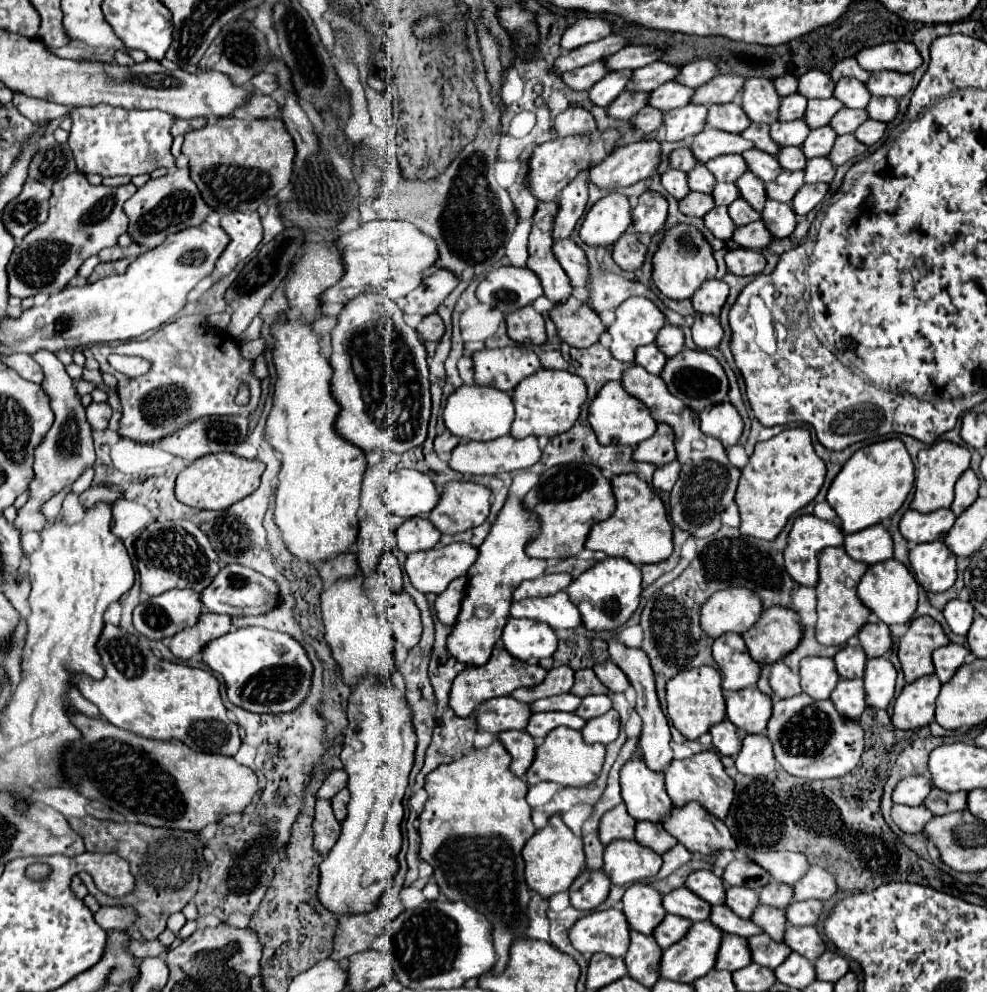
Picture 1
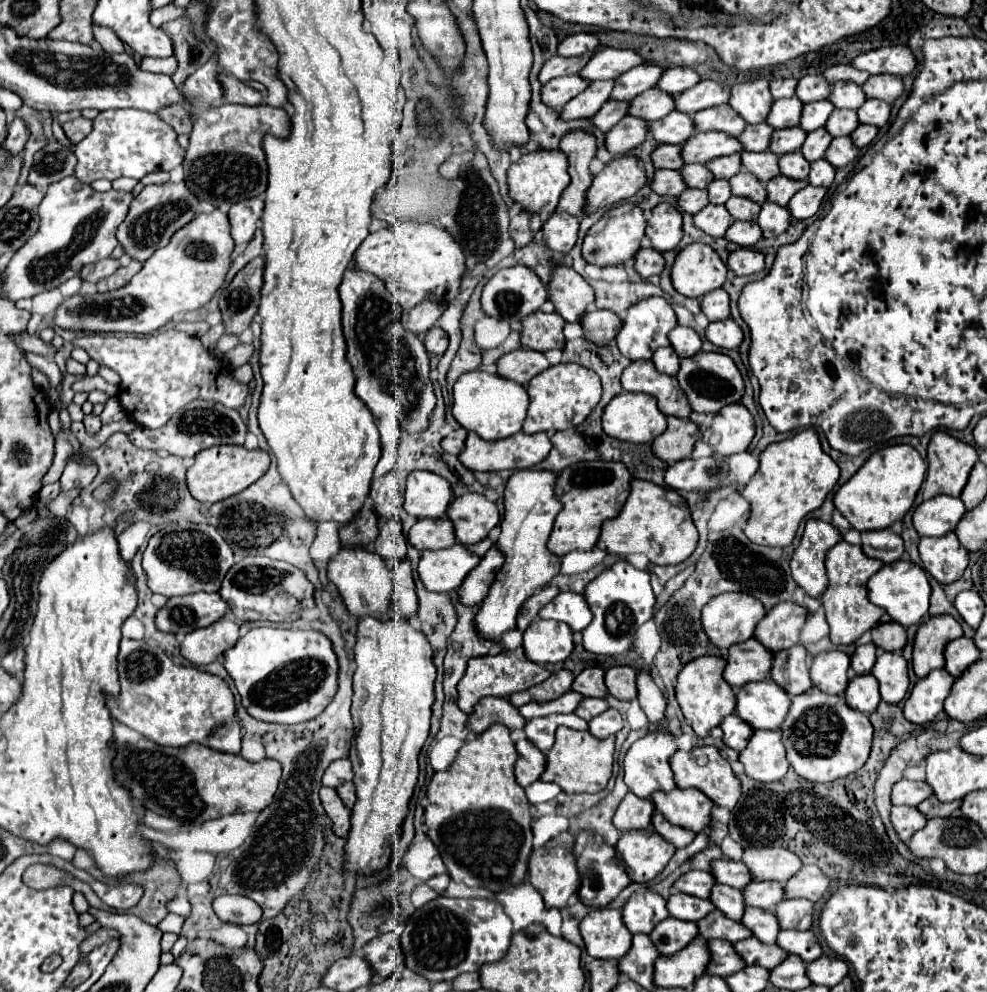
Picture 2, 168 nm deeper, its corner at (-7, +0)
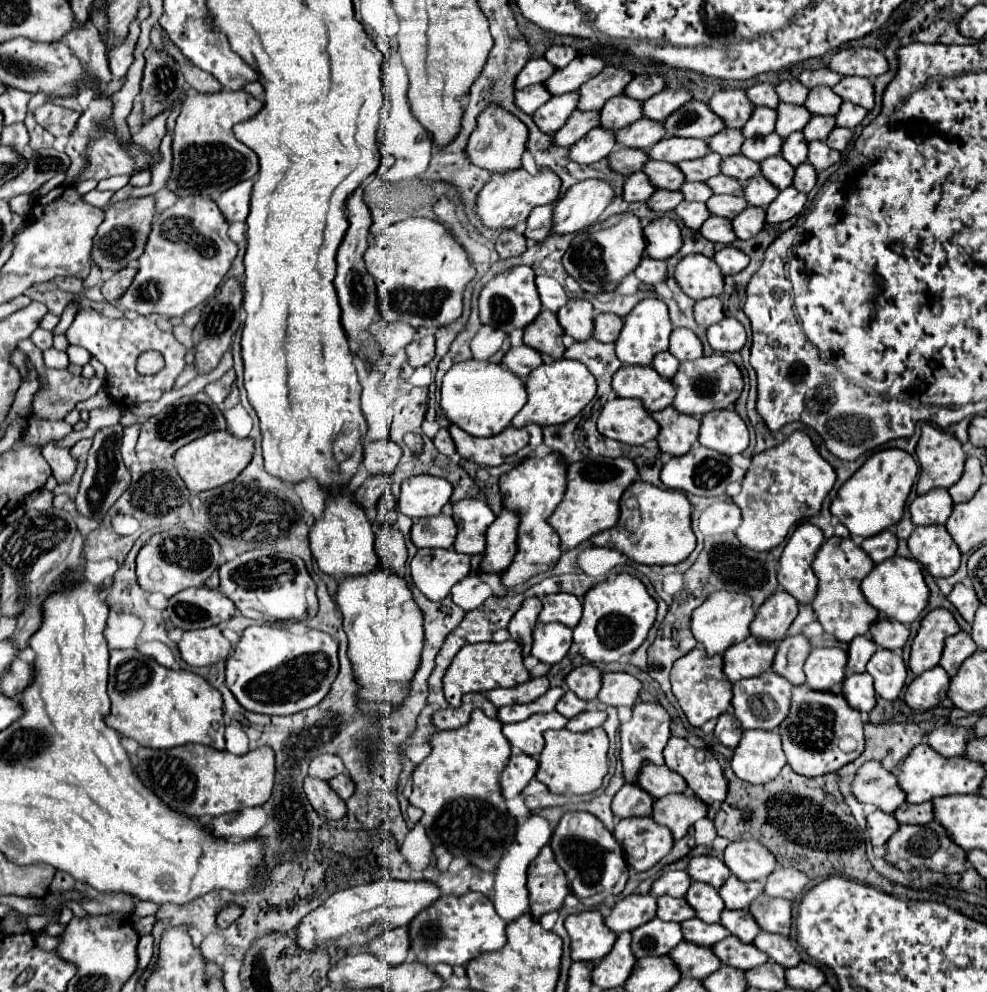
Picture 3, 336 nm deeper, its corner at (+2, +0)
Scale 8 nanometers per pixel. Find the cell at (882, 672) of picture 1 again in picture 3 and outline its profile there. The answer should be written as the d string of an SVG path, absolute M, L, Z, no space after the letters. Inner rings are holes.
M879 648L867 664L867 672L875 680L875 692L885 700L897 700L907 678L905 662L899 654Z

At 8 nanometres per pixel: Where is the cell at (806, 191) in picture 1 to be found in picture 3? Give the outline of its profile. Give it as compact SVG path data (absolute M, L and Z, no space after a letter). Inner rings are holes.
M789 186L779 192L779 196L767 206L767 222L781 224L785 220L795 218L807 202L807 194L801 194L797 188Z

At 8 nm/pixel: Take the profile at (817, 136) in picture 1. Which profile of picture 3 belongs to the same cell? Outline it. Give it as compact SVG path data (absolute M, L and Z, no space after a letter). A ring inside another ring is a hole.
M795 132L793 136L785 138L781 156L783 156L789 164L799 166L799 164L807 162L807 152L809 152L809 148L807 148L807 140L805 140L803 132Z

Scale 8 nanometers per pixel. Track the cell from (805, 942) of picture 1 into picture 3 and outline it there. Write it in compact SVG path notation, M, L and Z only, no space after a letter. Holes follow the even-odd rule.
M759 932L757 938L753 940L753 944L767 952L769 958L773 958L777 964L785 966L785 968L793 968L801 962L801 956L797 952L797 948L793 946L793 942L787 936L781 934L769 934L769 932Z

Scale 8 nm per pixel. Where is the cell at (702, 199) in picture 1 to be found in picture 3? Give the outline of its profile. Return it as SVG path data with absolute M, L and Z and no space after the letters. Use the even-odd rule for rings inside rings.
M657 190L649 200L649 208L657 210L657 212L671 212L675 210L681 202L683 202L683 194L681 192L671 192L671 190Z

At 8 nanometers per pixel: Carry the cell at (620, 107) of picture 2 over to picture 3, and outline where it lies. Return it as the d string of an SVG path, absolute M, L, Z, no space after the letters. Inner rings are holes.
M575 110L569 120L565 122L565 126L553 134L553 144L557 146L573 146L579 138L583 138L591 128L599 126L599 118L601 114L599 112L581 112L581 110Z

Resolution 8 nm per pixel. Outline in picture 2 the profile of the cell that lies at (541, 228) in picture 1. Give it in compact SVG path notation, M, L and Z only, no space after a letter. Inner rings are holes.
M566 266L554 268L548 294L556 306L556 312L566 322L580 322L582 314L588 312L590 304L594 304L594 288L580 274Z

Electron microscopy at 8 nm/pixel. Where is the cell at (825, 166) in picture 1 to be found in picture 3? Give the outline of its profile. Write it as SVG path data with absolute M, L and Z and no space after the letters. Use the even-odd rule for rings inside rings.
M809 162L797 166L795 170L795 178L793 178L793 186L801 192L811 192L813 186L817 184L817 172L813 166L809 166Z

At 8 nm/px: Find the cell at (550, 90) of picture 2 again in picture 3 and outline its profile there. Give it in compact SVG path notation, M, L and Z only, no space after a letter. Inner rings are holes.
M537 84L537 86L529 86L529 88L523 88L523 90L517 90L515 92L515 102L517 106L527 112L527 114L533 114L539 106L543 106L547 100L549 100L549 90L545 90L545 84Z

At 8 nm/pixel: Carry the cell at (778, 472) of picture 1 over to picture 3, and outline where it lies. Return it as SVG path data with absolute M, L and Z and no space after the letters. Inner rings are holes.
M795 430L785 442L775 448L763 450L751 458L751 466L743 478L743 490L733 496L733 502L741 508L743 524L737 528L737 538L743 546L765 552L779 546L793 524L805 516L815 516L823 498L835 484L835 470L819 456L811 438Z

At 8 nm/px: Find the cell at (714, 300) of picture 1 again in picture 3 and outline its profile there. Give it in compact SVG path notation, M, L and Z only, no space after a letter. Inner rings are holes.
M719 298L697 300L695 306L693 306L693 314L695 314L695 322L705 326L705 328L711 326L711 324L717 324L721 318L725 318Z

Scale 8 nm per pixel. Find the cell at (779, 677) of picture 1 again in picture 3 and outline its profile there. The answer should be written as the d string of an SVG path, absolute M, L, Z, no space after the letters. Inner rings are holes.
M803 634L789 636L777 646L777 654L771 668L775 674L781 674L783 678L787 678L793 686L801 686L805 684L803 664L809 652L811 652L809 640Z

